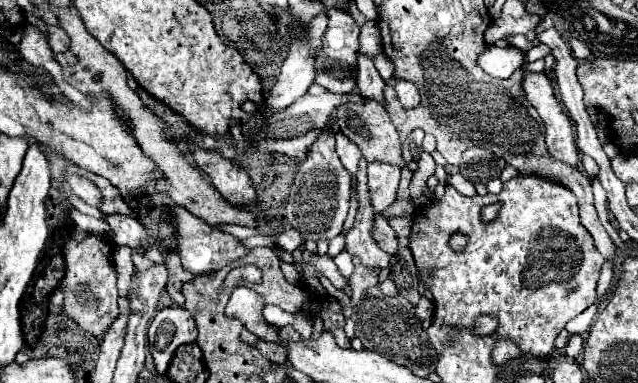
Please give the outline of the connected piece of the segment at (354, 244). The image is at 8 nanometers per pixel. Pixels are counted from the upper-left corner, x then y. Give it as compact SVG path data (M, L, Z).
M363 159L359 163L359 171L355 173L357 177L357 191L359 191L359 213L355 219L353 229L347 233L347 253L351 257L357 257L361 265L367 269L385 269L389 265L391 255L379 249L379 245L371 237L373 229L373 211L369 203L369 187L367 187L367 161Z

